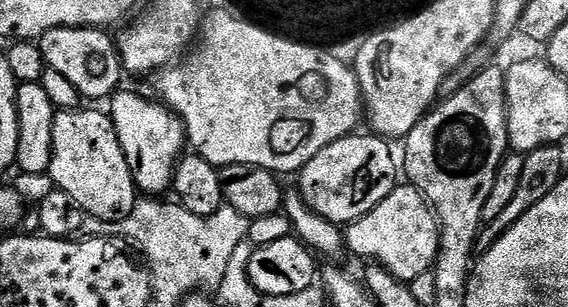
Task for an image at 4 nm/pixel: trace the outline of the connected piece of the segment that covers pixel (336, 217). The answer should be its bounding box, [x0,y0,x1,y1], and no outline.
[298,132,400,226]

